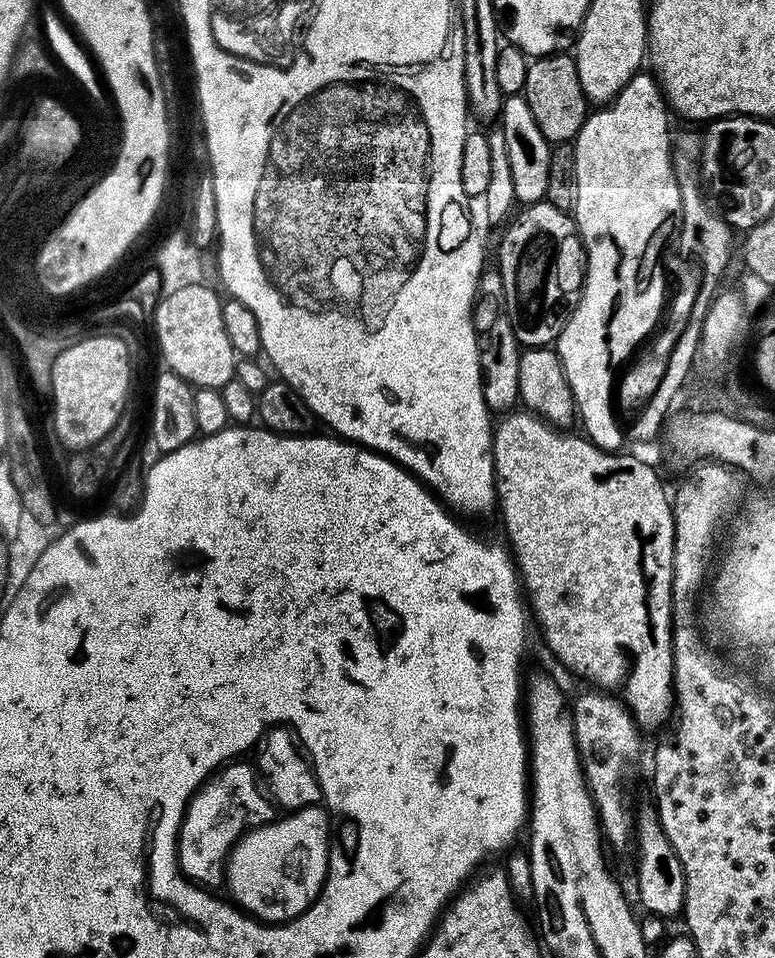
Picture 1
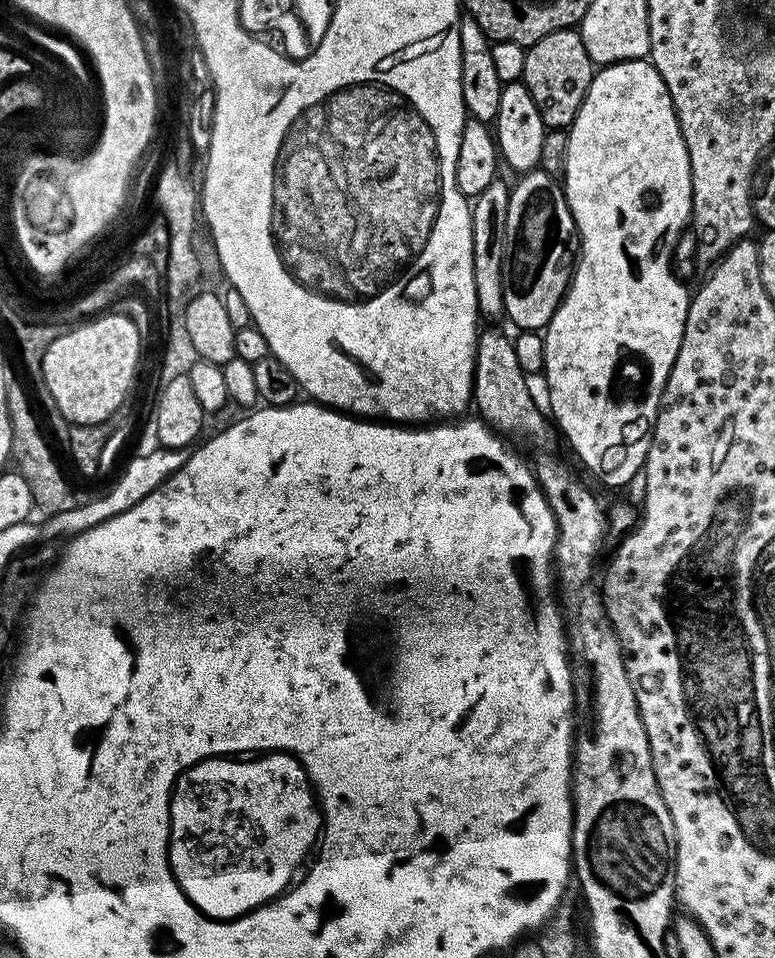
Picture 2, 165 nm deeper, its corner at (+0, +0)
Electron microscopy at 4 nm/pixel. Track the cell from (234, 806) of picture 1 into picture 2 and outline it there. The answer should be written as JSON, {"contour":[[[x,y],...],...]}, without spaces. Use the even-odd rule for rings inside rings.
{"contour":[[[274,751],[255,758],[203,760],[183,772],[172,789],[168,823],[172,877],[197,910],[211,920],[223,922],[237,920],[284,895],[293,883],[292,875],[321,839],[322,809],[303,764],[290,752]]]}

